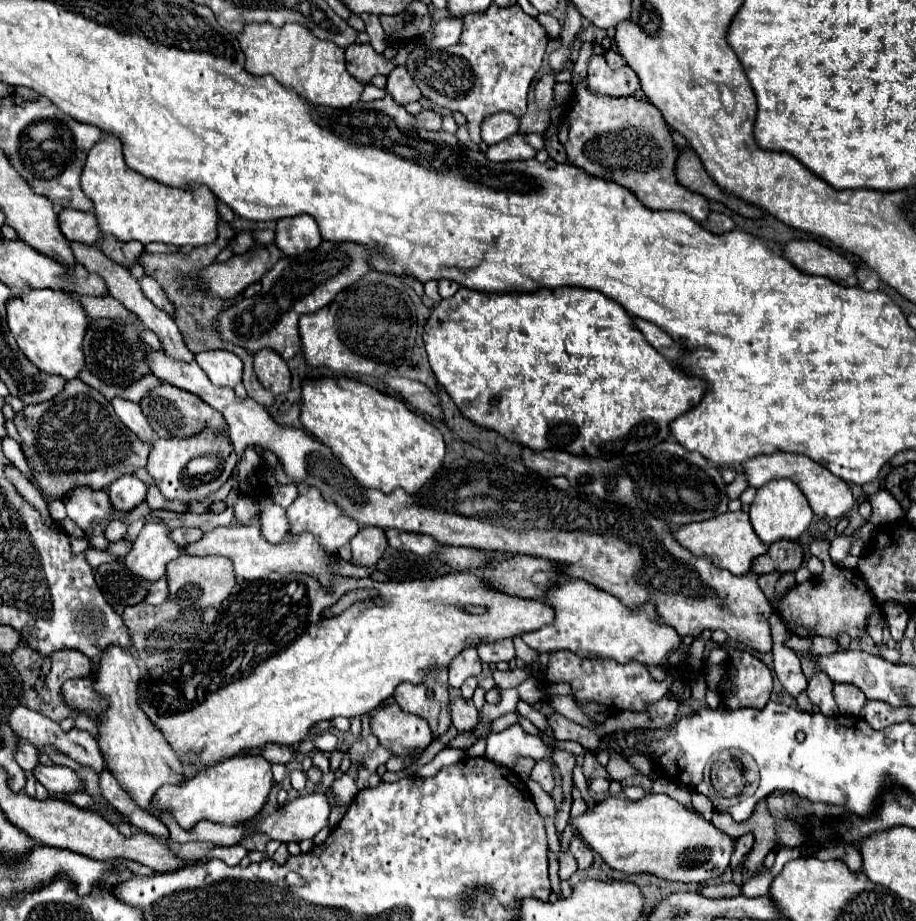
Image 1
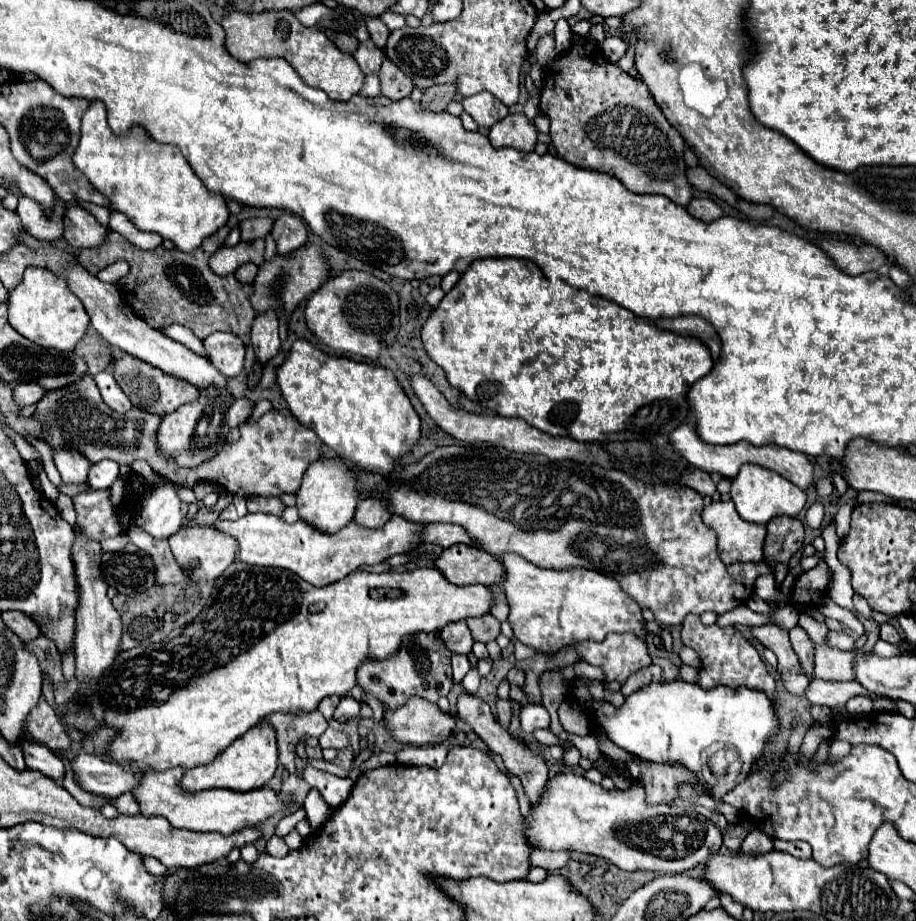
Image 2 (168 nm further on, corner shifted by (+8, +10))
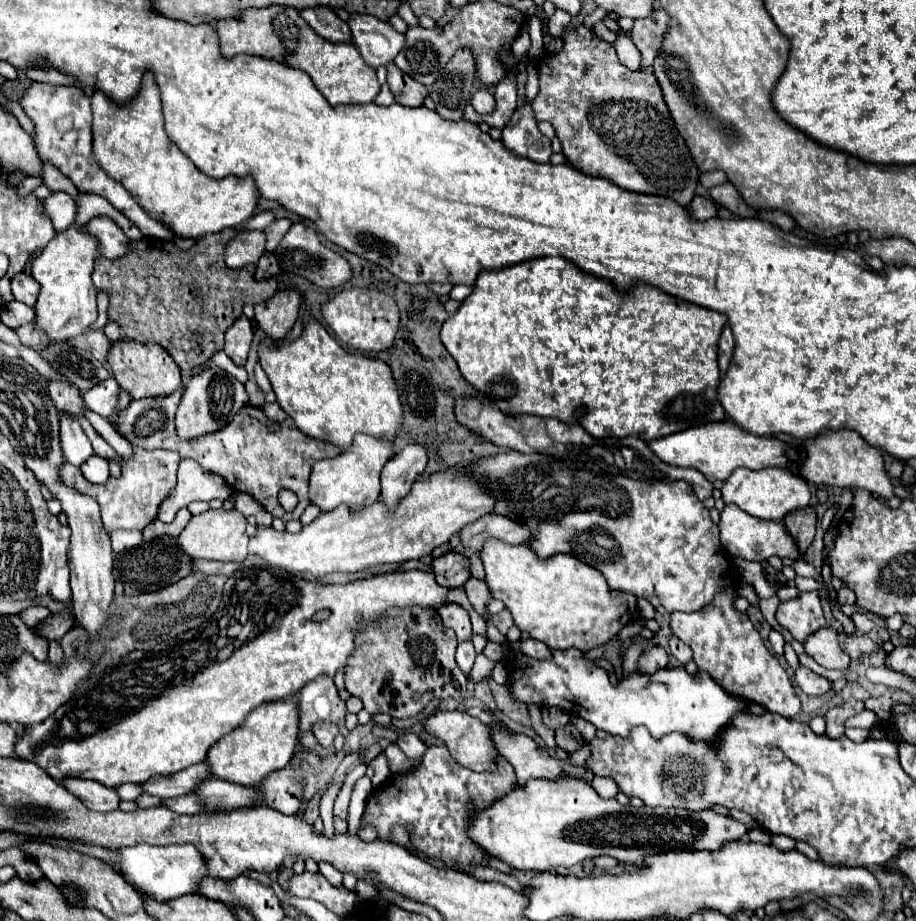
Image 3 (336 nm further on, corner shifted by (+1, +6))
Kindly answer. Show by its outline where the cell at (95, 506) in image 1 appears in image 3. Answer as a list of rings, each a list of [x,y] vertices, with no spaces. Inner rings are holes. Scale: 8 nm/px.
[[[62,413],[60,417],[60,441],[66,461],[76,467],[80,467],[94,453],[78,417],[70,413]]]

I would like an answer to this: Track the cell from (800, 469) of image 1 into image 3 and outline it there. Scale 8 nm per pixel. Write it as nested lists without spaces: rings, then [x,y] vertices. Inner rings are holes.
[[[716,421],[716,423],[706,423],[700,427],[690,427],[680,433],[672,433],[664,439],[656,441],[646,441],[650,449],[668,465],[676,467],[692,467],[698,469],[708,481],[716,479],[728,479],[730,473],[738,467],[746,467],[752,471],[766,469],[766,467],[788,467],[790,461],[786,459],[784,451],[788,449],[786,443],[770,439],[770,437],[756,437],[752,433],[744,433],[734,421]]]

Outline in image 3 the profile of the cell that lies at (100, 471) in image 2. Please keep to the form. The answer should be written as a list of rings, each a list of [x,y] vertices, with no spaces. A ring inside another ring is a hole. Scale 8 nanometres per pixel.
[[[98,455],[88,457],[88,461],[84,461],[84,467],[80,467],[80,471],[90,483],[104,483],[110,477],[108,461]]]

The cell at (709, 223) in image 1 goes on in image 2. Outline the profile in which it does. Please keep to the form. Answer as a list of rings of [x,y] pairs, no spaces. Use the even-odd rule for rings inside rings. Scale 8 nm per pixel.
[[[703,197],[703,199],[693,199],[689,205],[687,205],[687,211],[693,215],[693,217],[697,217],[697,219],[701,219],[701,221],[715,221],[715,219],[719,219],[721,215],[723,215],[723,211],[721,211],[721,207],[713,201],[713,199],[709,199],[709,197]]]

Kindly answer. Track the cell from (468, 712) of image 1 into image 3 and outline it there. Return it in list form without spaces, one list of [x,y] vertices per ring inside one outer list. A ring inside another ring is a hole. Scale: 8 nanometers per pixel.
[[[498,725],[492,727],[492,739],[496,741],[496,749],[502,757],[506,757],[506,761],[514,767],[516,771],[516,777],[518,777],[518,783],[524,785],[528,779],[558,779],[564,775],[564,769],[560,765],[558,759],[554,759],[544,747],[540,747],[534,739],[530,739],[528,735],[516,735],[516,733],[510,733]]]

